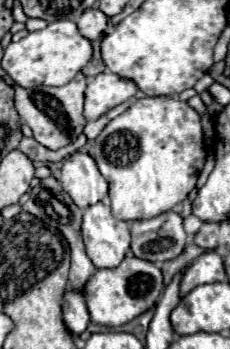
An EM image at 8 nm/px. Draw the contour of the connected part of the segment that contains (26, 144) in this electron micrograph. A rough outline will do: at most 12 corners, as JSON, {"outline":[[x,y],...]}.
{"outline":[[82,133],[76,142],[48,150],[34,138],[24,138],[20,150],[34,162],[60,162],[87,143]]}

